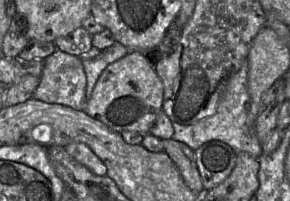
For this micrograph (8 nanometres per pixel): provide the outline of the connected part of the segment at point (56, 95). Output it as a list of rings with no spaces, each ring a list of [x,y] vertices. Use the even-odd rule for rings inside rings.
[[[56,49],[45,59],[40,84],[33,97],[43,102],[84,110],[86,84],[82,58]]]

